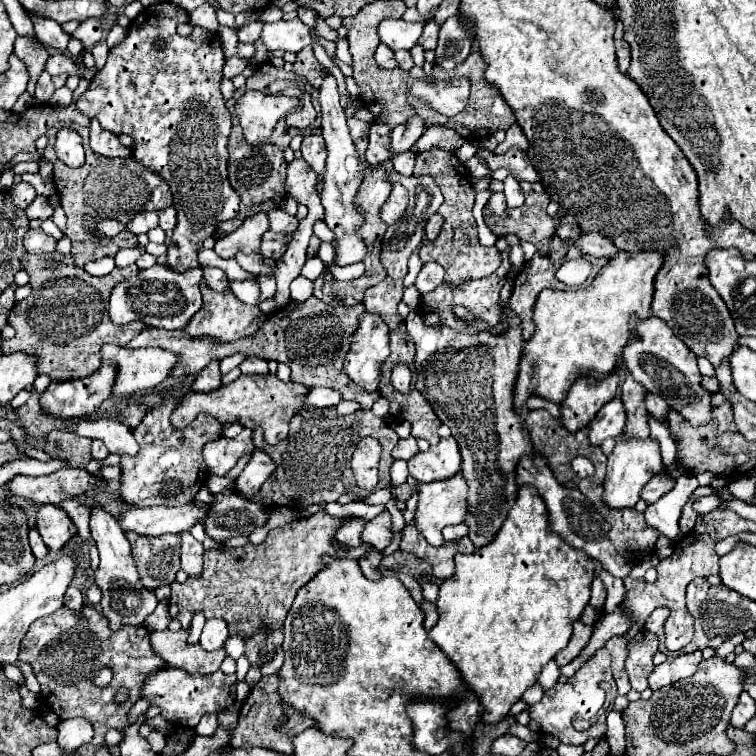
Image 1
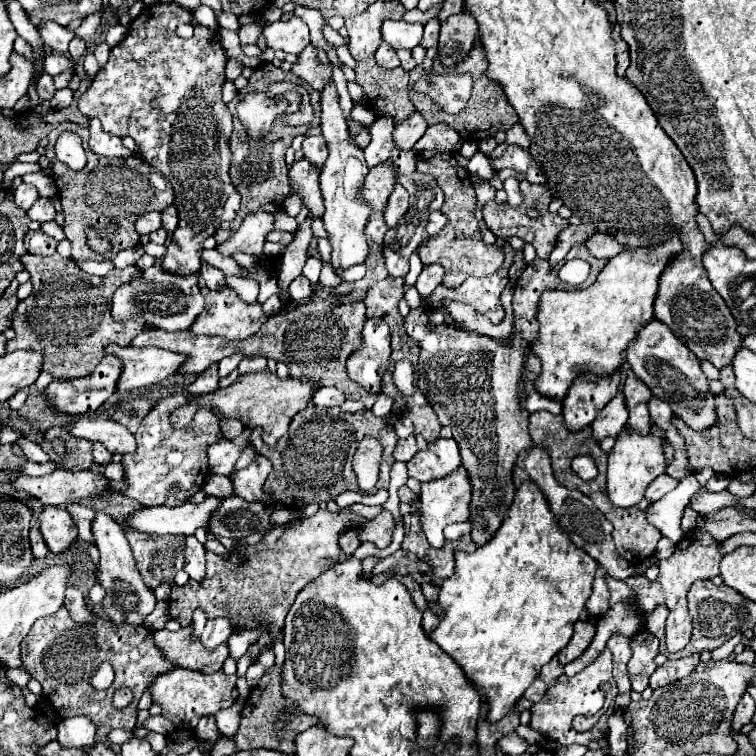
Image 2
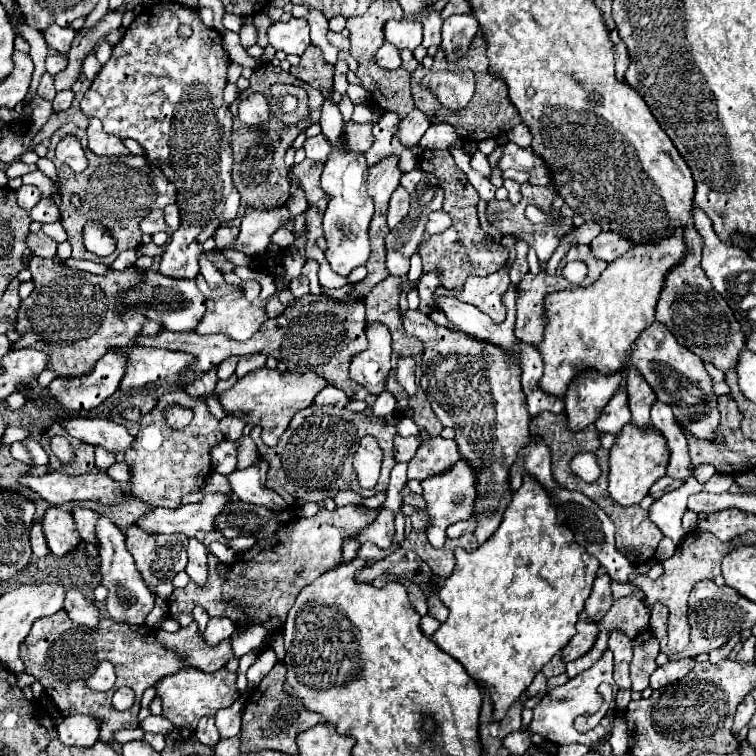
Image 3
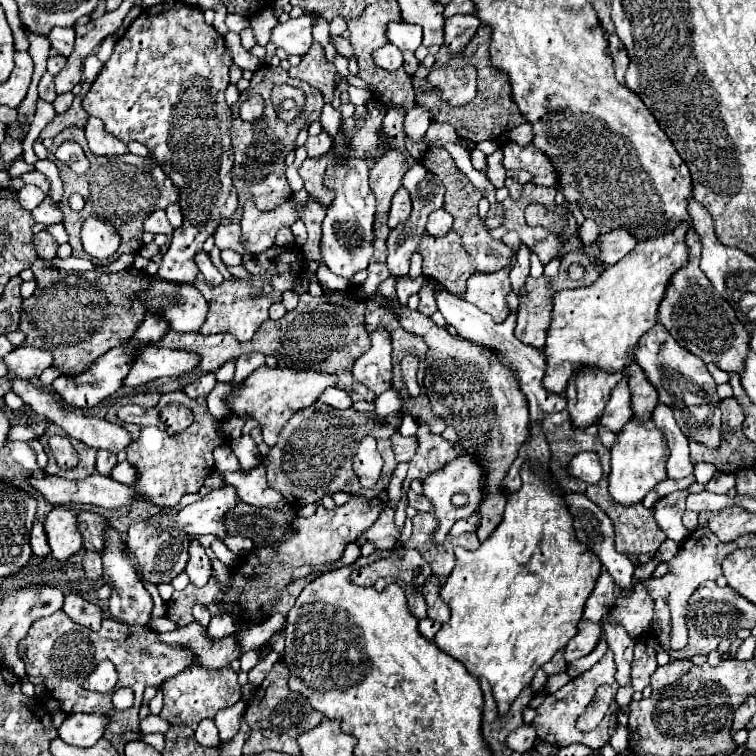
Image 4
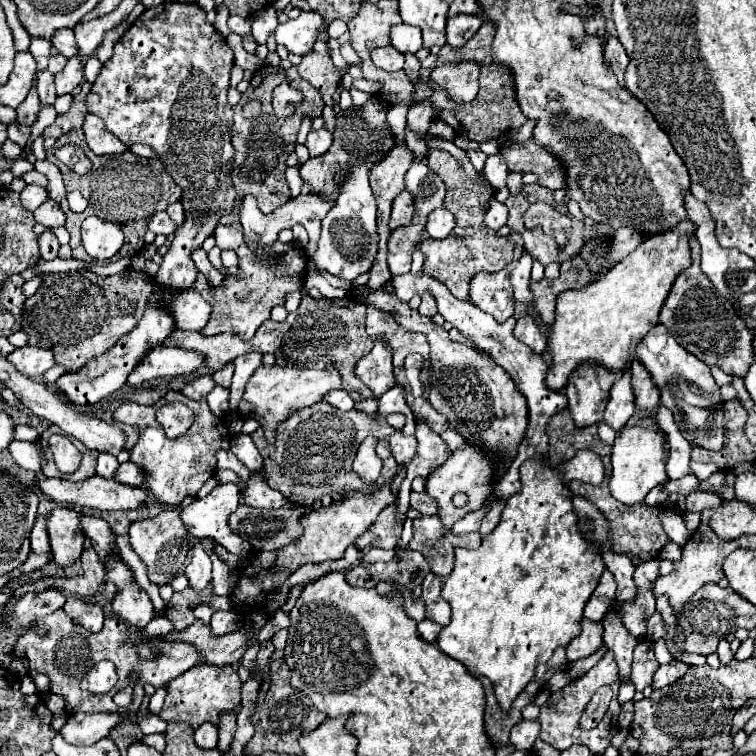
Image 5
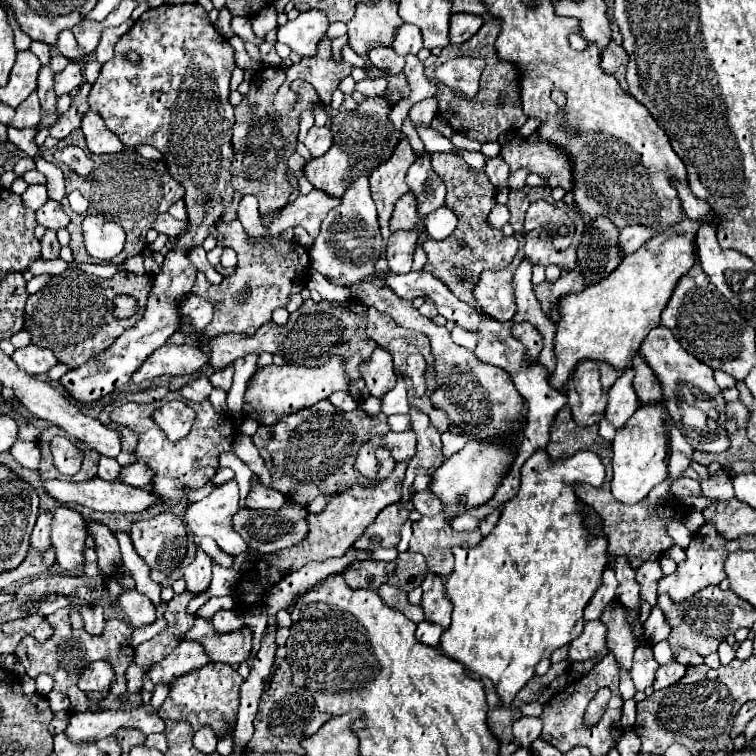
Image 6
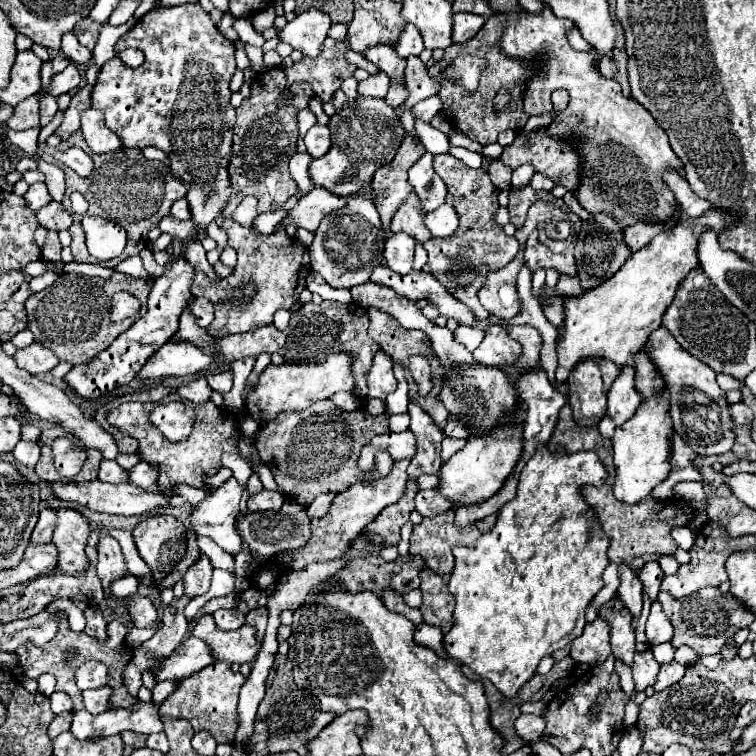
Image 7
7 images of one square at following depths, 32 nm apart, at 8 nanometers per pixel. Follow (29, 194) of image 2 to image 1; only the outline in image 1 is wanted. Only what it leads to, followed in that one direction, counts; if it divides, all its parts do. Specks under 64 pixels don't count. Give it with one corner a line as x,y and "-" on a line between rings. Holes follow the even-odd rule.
26,182
14,184
12,190
10,190
10,194
12,194
12,202
14,202
16,206
20,206
20,208
28,206
28,204
34,200
34,196
36,196
34,188
32,188
30,184
26,184

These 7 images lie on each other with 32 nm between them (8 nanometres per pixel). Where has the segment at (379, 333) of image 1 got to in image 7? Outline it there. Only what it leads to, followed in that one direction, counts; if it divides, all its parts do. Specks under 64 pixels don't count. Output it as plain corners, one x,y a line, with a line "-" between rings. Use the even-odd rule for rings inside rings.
378,350
374,354
372,366
366,372
366,378
368,378
368,396
372,396
372,398
384,400
392,390
396,390
392,358
384,350

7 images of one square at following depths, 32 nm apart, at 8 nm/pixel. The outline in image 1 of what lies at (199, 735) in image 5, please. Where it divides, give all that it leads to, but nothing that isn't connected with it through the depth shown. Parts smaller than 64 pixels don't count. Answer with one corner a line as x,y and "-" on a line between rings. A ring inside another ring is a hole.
212,712
212,714
204,714
200,724
196,726
196,734
202,734
202,736
208,736
216,730
218,726
218,712

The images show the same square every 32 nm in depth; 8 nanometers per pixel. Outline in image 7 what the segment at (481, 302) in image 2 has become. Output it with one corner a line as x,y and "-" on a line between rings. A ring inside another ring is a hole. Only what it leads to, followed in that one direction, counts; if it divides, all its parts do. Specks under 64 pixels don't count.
516,230
514,236
520,242
520,252
502,270
494,274
486,274
486,284
480,288
480,294
478,294
478,300
482,302
482,306
492,316
498,316
500,320
510,320
520,312
520,302
516,294
516,274
524,264
524,242
528,236
522,238
522,230

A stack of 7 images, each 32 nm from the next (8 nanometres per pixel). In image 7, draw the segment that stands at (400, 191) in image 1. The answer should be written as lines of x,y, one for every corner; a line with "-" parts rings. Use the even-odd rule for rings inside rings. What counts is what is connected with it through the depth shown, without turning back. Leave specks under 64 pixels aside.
414,192
396,210
392,224
390,224
390,230
412,234
418,242
426,242
428,238
432,238
428,228
424,226
424,214
420,212
420,200
416,198

